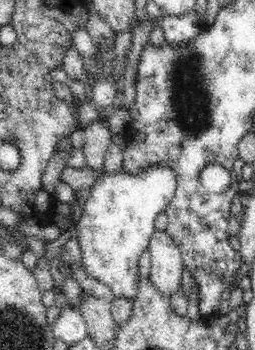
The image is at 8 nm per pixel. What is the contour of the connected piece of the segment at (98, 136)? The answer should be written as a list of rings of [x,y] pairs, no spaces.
[[[100,119],[91,121],[84,128],[84,144],[82,146],[87,166],[98,173],[103,172],[103,161],[109,145],[111,145],[111,131],[107,124]]]

